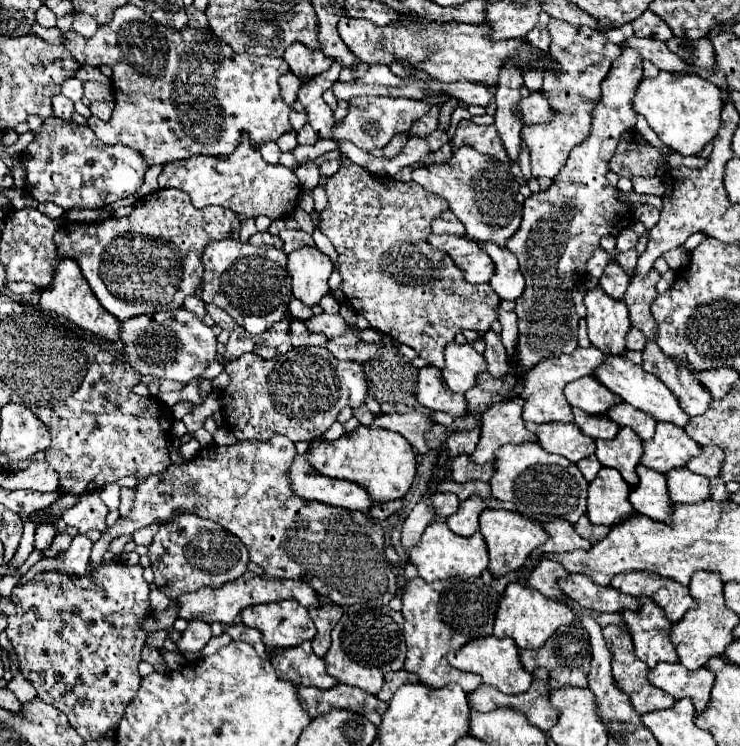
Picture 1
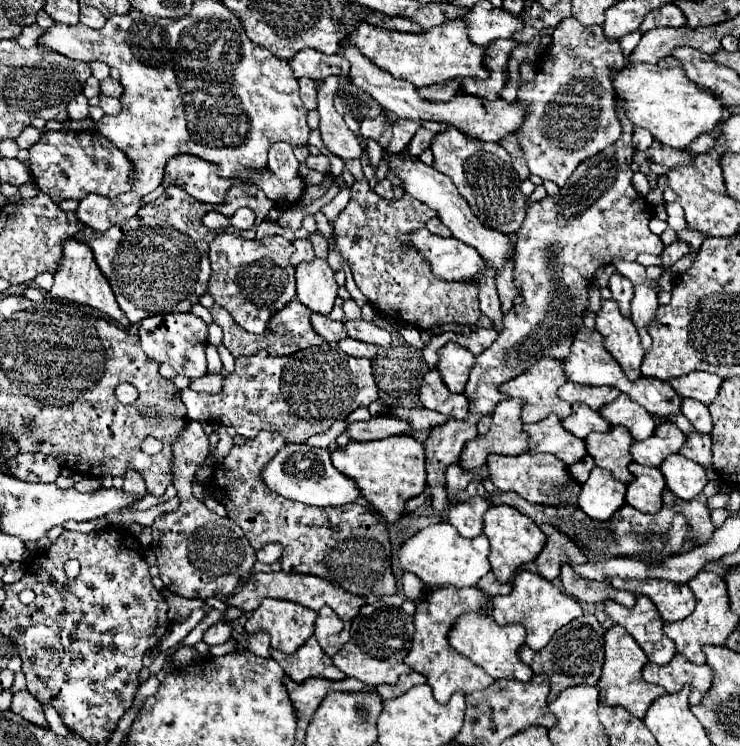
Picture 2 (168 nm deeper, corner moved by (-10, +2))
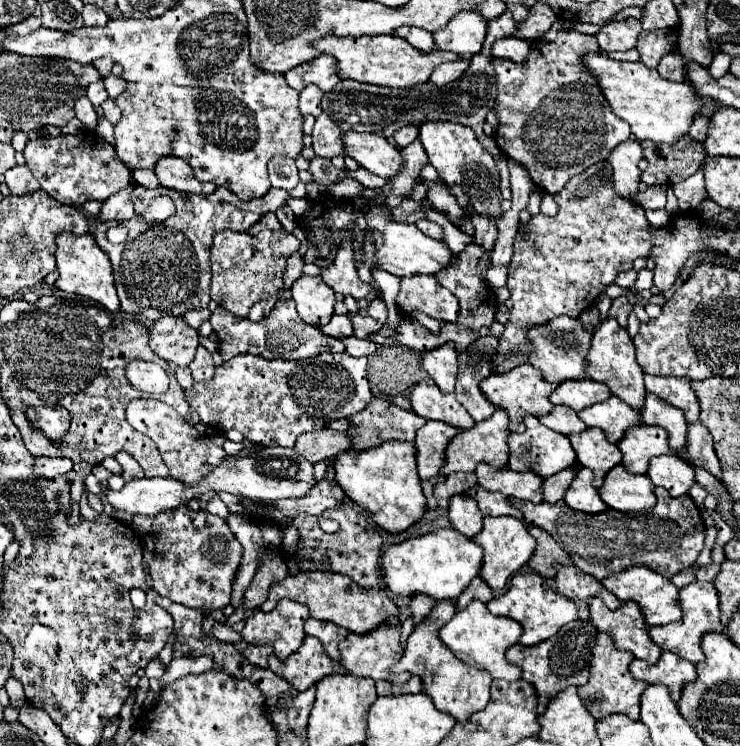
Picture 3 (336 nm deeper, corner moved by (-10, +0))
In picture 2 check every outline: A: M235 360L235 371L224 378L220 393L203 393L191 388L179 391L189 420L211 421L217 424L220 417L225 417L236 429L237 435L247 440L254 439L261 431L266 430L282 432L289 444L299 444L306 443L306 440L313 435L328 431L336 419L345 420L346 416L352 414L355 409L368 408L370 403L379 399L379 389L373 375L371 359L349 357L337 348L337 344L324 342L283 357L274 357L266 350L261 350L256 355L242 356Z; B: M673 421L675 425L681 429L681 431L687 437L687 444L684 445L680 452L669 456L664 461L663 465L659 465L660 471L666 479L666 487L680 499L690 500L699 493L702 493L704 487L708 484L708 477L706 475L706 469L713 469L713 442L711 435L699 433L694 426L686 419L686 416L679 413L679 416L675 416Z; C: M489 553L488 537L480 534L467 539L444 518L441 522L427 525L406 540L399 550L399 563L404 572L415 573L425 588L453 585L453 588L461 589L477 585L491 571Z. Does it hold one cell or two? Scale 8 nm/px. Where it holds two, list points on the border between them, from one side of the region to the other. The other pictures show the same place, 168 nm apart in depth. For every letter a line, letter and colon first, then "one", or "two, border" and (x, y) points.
A: one
B: two, border (679, 454), (694, 460), (706, 468)
C: one

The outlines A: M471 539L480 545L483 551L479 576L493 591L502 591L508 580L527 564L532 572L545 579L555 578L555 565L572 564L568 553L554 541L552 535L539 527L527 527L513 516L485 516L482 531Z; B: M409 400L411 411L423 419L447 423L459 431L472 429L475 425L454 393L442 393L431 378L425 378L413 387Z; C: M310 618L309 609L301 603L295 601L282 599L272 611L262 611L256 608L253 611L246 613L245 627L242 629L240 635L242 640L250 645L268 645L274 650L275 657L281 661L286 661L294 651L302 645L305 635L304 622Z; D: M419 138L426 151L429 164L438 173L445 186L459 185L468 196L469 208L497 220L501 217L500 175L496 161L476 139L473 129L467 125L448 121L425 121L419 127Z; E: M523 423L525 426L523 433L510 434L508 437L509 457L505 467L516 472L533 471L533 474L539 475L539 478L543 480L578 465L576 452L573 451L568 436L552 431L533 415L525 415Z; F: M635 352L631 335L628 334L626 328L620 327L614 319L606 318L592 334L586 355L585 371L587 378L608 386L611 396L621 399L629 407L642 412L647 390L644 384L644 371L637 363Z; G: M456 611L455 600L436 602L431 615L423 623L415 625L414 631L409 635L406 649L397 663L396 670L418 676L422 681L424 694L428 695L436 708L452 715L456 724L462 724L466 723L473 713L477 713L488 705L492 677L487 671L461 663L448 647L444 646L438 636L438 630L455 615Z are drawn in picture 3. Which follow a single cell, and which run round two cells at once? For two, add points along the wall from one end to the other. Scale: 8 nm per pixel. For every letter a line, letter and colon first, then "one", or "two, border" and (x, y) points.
A: two, border (527, 527), (527, 532), (535, 541), (535, 547), (527, 563)
B: one
C: one
D: one
E: one
F: one
G: one

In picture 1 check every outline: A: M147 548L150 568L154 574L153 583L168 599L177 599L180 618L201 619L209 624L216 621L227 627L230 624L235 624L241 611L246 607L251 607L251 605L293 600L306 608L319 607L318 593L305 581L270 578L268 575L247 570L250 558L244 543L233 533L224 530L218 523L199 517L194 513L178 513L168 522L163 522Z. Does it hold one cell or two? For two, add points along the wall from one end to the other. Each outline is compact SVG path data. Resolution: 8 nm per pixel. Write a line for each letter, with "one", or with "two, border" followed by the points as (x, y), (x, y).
A: two, border (247, 570), (220, 586), (201, 586), (195, 591), (180, 594), (177, 598)

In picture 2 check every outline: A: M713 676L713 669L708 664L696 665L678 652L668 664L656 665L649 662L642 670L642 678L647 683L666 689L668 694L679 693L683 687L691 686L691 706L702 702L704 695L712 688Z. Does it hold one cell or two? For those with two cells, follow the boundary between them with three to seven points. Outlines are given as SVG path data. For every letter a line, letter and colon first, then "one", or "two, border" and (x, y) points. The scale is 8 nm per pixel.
A: one

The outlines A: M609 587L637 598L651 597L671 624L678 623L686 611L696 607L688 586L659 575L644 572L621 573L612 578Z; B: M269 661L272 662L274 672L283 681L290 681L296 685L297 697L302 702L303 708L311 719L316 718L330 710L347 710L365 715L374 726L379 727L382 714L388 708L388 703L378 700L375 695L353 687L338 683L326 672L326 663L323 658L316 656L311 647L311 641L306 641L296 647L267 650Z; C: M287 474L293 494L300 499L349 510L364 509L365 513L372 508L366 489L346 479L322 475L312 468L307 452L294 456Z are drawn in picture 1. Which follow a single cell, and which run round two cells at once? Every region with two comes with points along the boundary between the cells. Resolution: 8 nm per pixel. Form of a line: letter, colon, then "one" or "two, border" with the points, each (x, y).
A: one
B: two, border (337, 683), (329, 688), (318, 688), (303, 684), (296, 685)
C: one

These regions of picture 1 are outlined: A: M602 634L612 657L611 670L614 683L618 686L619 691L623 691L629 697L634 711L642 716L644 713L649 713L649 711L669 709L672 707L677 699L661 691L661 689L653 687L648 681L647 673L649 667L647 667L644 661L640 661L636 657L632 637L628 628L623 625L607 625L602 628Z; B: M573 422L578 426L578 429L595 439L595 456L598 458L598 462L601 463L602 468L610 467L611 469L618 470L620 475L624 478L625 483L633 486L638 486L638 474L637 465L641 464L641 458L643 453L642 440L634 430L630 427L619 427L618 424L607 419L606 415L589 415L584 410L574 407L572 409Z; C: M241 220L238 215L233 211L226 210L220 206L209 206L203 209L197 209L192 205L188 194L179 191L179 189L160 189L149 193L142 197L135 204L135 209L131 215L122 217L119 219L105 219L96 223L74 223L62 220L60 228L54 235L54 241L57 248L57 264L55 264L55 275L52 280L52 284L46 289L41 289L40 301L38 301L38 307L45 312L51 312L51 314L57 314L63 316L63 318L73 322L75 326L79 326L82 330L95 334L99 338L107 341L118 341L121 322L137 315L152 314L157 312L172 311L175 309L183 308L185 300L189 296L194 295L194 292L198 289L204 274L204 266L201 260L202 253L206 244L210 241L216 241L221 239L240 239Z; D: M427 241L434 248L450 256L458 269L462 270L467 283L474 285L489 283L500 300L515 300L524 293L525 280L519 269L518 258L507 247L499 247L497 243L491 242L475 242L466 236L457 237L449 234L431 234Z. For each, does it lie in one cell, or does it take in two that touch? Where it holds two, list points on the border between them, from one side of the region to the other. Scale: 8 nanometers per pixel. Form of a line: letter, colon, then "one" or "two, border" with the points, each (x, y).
A: one
B: two, border (620, 427), (612, 438), (595, 439)
C: two, border (58, 261), (62, 258), (71, 257), (78, 265), (97, 300), (121, 321)
D: two, border (477, 242), (493, 264), (493, 273), (488, 282)

